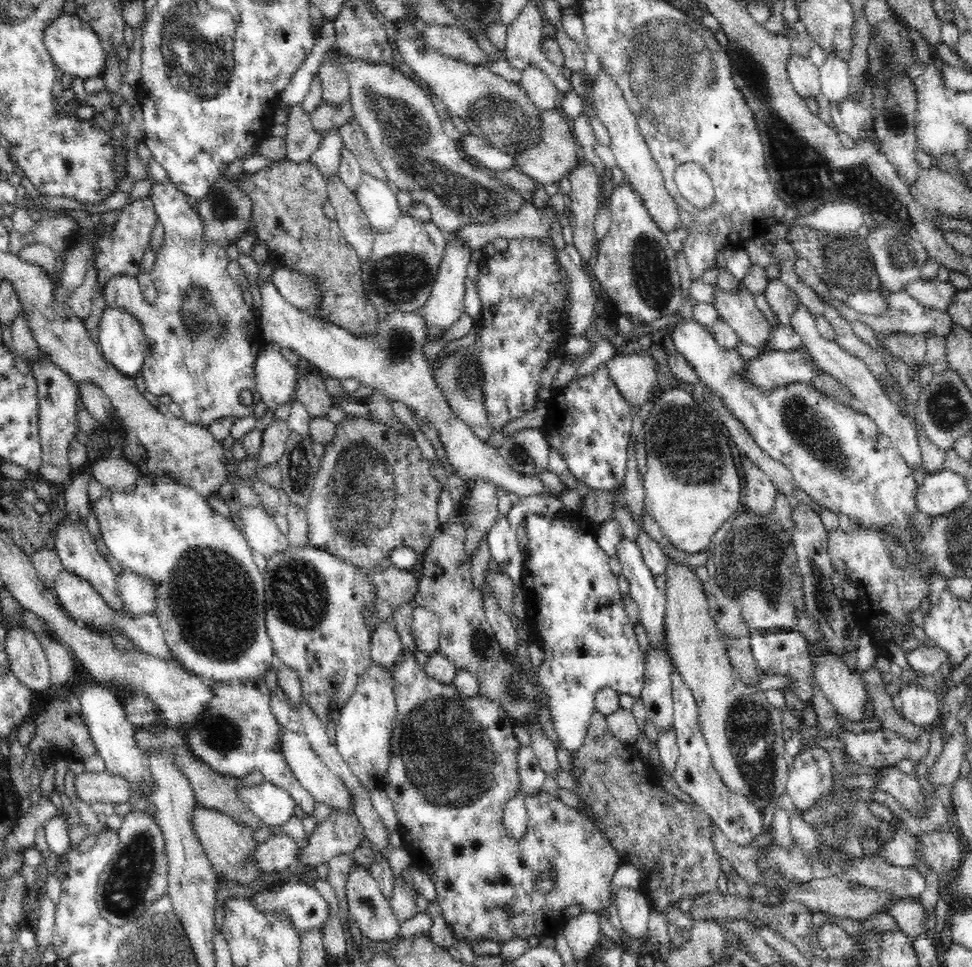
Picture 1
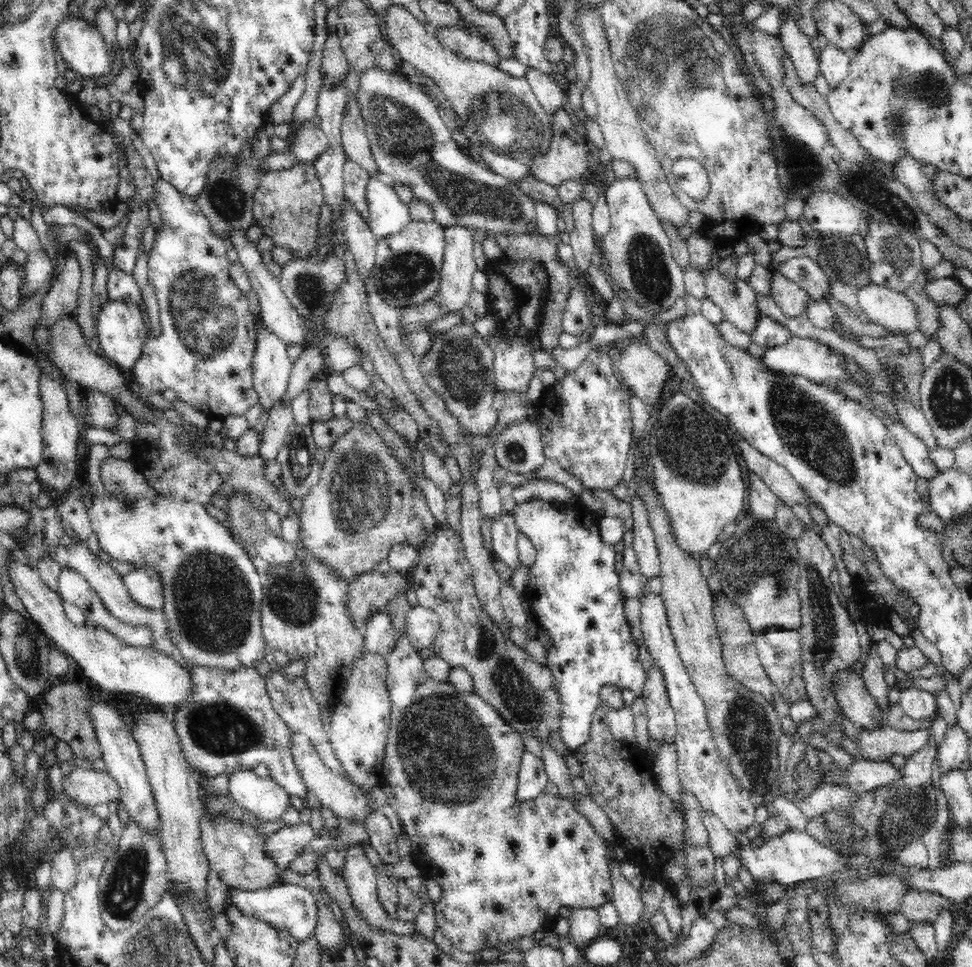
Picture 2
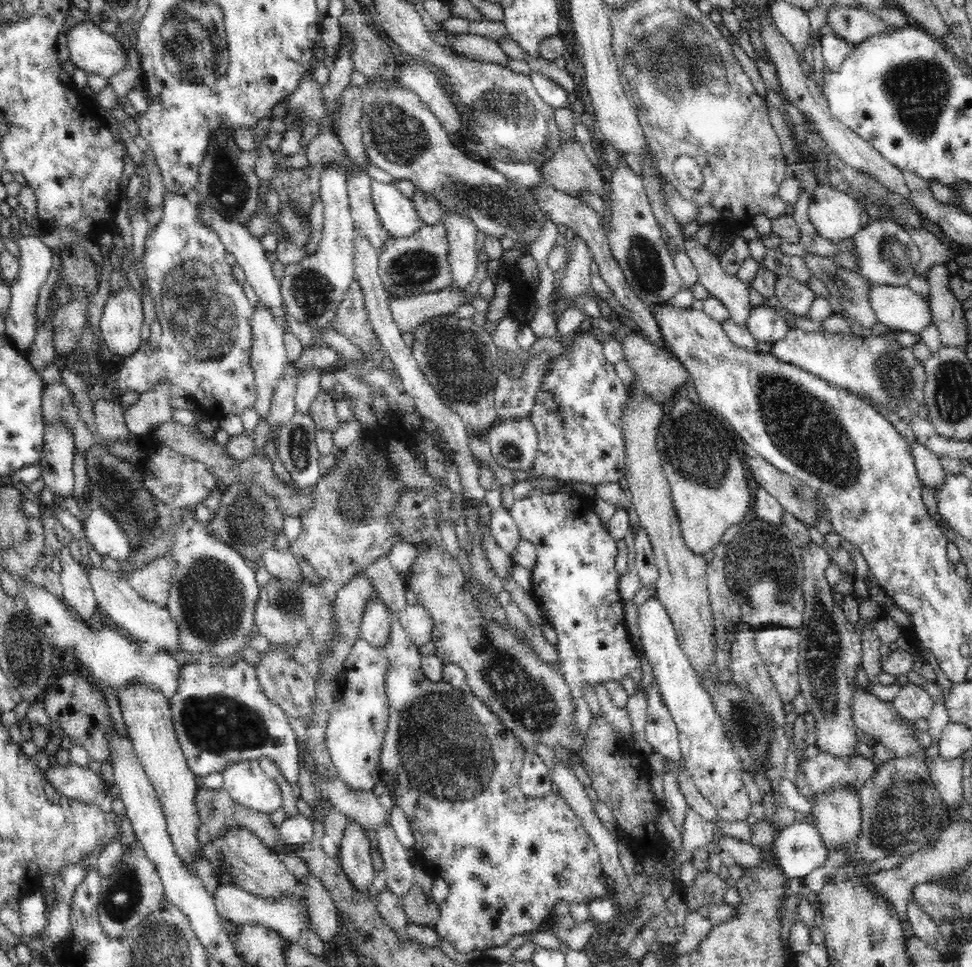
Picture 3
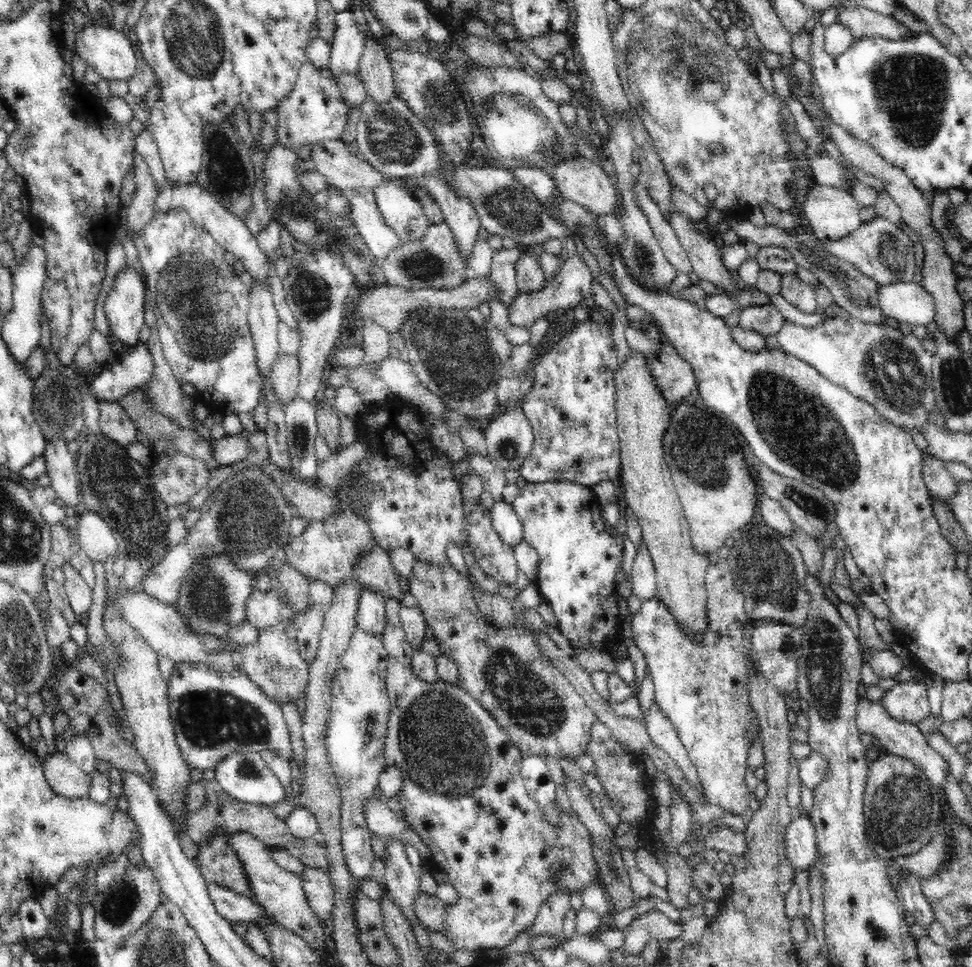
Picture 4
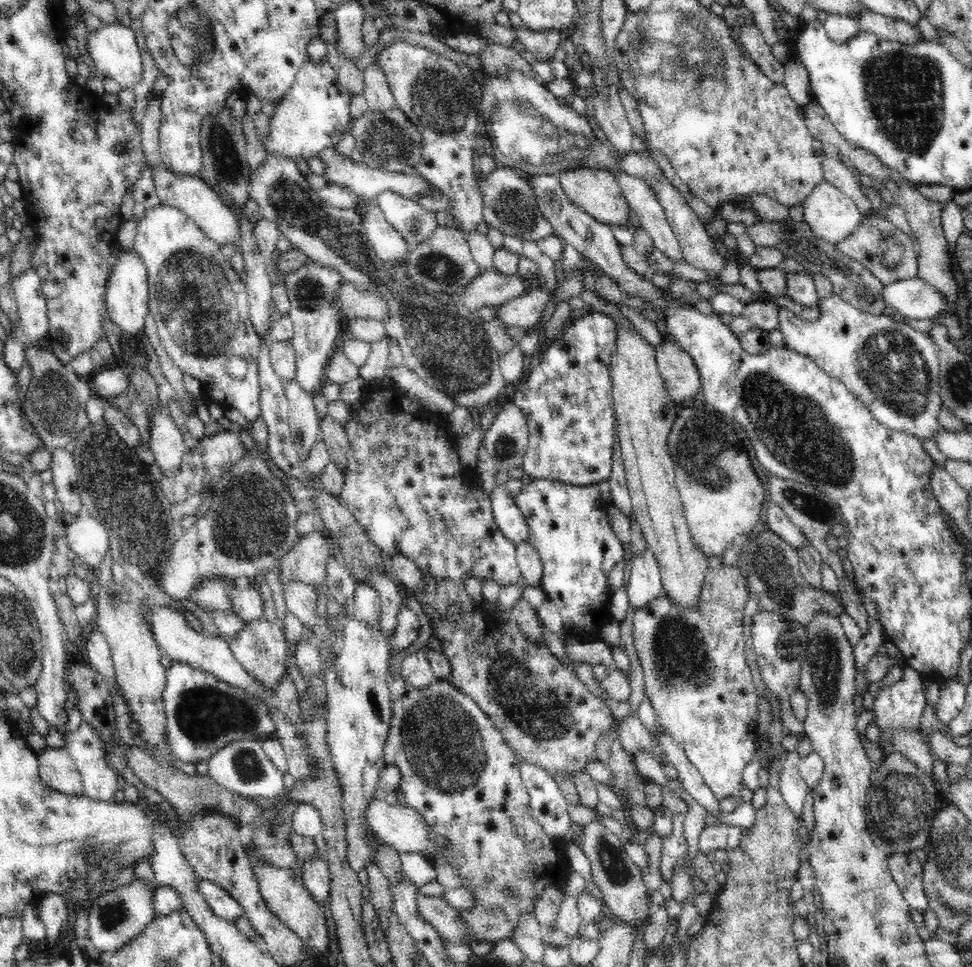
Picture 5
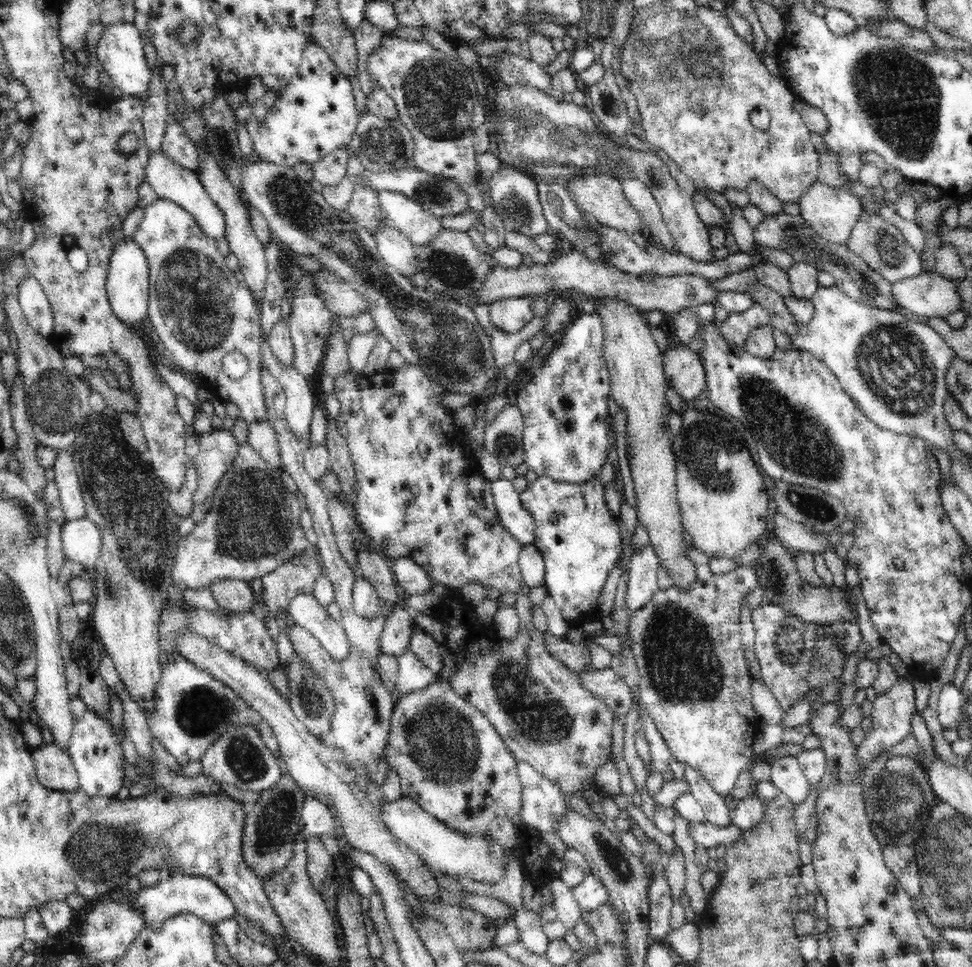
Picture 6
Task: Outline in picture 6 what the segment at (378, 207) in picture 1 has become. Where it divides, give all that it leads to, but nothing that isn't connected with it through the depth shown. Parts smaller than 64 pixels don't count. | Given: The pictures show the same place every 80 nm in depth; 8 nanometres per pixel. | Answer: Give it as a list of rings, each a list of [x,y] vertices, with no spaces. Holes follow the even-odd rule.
[[[382,190],[379,192],[379,200],[385,217],[413,245],[426,246],[445,229],[441,217],[429,214],[418,202],[398,192]]]

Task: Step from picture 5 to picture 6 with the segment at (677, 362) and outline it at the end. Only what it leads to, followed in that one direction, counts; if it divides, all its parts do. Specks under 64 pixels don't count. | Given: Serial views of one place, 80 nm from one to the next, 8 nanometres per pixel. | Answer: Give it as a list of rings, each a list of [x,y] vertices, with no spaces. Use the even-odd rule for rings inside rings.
[[[684,345],[678,348],[667,348],[666,376],[672,380],[672,386],[683,400],[692,400],[706,390],[704,365],[696,351]]]

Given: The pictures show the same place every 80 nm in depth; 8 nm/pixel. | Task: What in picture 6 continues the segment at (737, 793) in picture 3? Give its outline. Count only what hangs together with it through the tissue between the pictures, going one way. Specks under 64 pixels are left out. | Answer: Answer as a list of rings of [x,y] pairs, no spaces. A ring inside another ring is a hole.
[[[698,565],[695,584],[687,592],[672,587],[658,589],[650,602],[630,614],[629,633],[640,675],[643,705],[676,761],[695,768],[723,798],[734,790],[738,776],[754,755],[756,733],[762,725],[752,702],[744,702],[750,700],[753,683],[744,660],[740,623],[742,598],[754,590],[756,584],[756,570],[752,566],[737,566],[725,574],[716,575],[708,565]]]

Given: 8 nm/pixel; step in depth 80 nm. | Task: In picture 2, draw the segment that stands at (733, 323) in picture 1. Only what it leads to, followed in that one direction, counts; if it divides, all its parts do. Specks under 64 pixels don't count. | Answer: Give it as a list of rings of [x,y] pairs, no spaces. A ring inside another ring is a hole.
[[[716,261],[704,268],[706,294],[720,306],[724,320],[734,323],[742,332],[751,336],[759,317],[756,293],[742,280],[727,280],[718,270]]]

